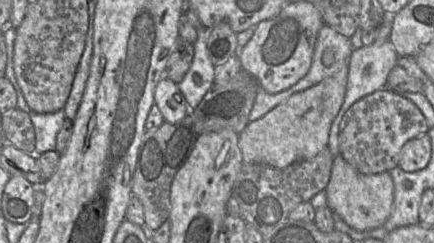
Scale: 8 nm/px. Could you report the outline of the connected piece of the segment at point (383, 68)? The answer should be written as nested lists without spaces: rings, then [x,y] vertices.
[[[389,40],[382,44],[372,44],[370,46],[363,45],[361,48],[353,50],[349,59],[348,78],[344,101],[339,110],[339,113],[331,124],[329,139],[327,143],[327,147],[329,148],[333,157],[336,157],[340,154],[338,143],[339,125],[345,112],[353,103],[359,99],[386,87],[388,74],[392,68],[397,65],[398,58],[399,55]]]

